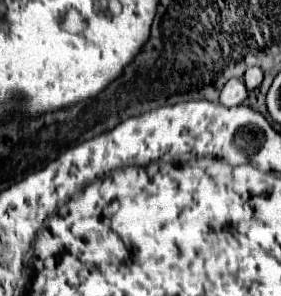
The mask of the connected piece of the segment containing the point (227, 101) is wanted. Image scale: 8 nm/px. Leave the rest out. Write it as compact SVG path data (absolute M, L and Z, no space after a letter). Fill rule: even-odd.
M229 79L221 91L221 103L227 107L235 107L245 103L249 97L249 91L243 83L243 79Z

